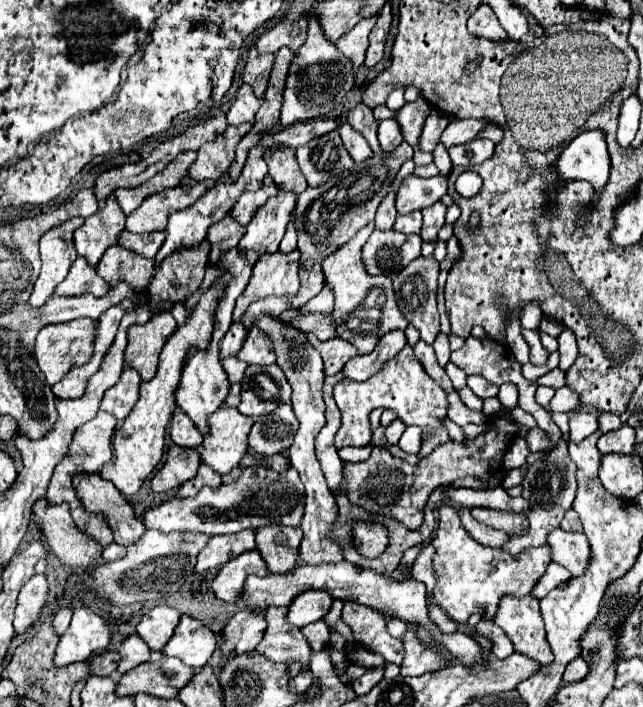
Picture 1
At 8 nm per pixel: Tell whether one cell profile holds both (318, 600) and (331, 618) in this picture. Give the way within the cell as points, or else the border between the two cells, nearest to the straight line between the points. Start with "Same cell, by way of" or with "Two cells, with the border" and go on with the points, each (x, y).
Two cells, with the border (323, 620), (327, 613), (330, 611), (333, 605), (334, 598)

